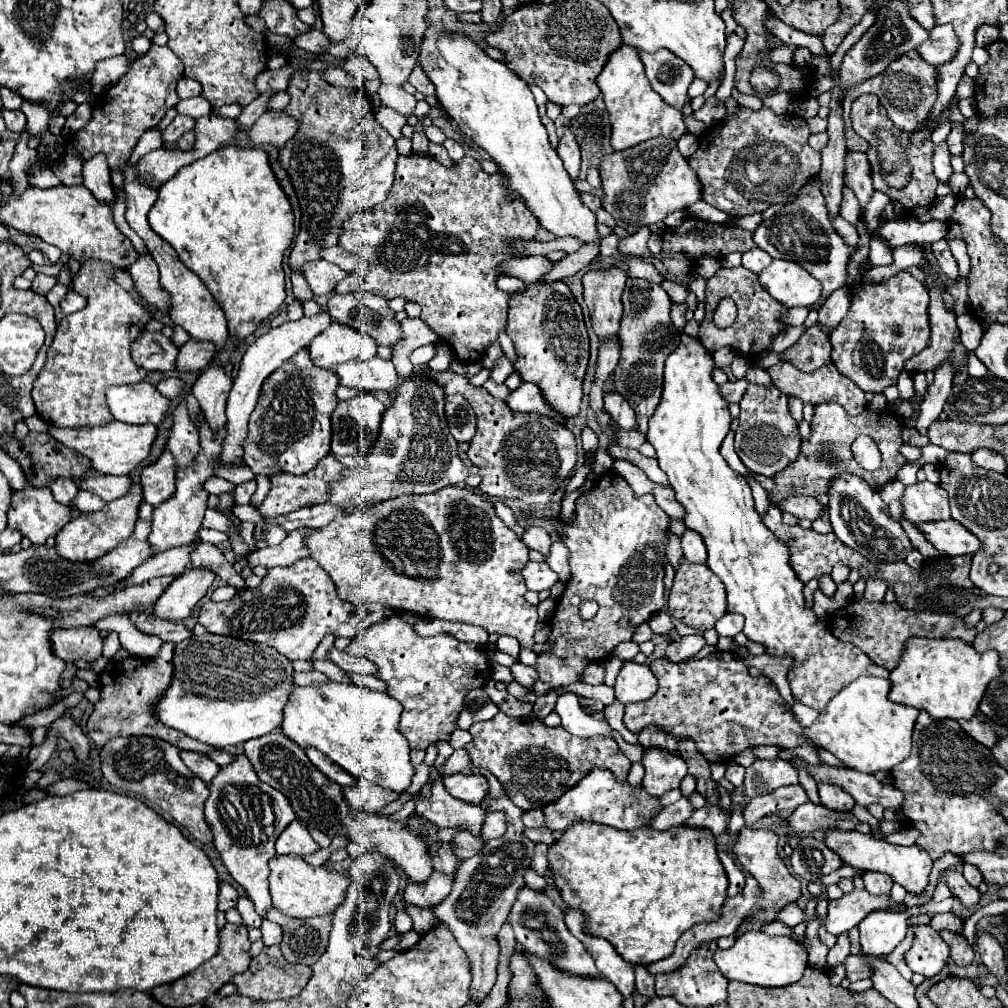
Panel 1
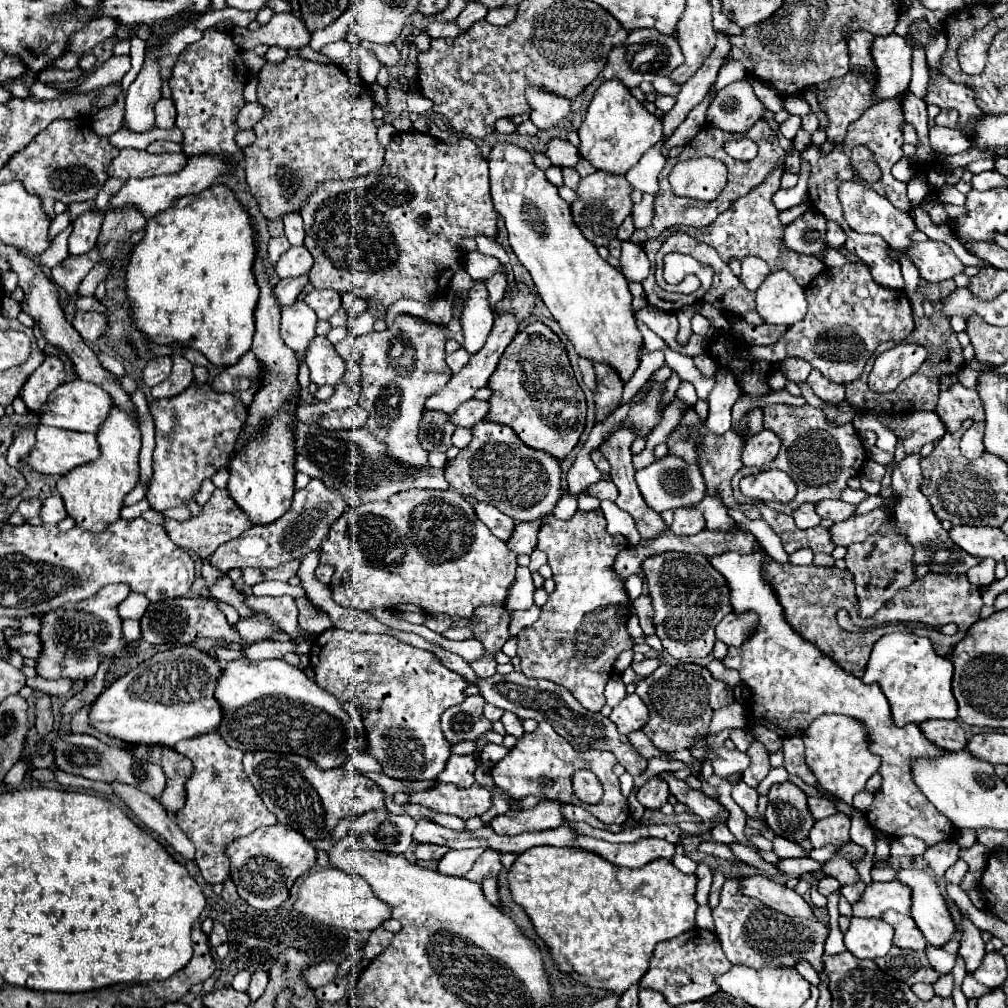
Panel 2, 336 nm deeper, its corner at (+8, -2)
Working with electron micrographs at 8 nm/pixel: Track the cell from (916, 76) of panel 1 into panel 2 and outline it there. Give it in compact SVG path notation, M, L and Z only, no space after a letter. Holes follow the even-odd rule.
M855 32L849 38L849 54L851 54L851 62L849 62L849 72L841 78L833 78L833 80L825 80L819 84L819 104L821 108L827 112L829 116L829 126L827 126L827 138L837 144L841 144L845 140L847 134L847 126L849 122L857 120L867 108L871 108L873 104L877 104L877 96L875 96L875 86L877 86L877 66L875 60L871 56L871 44L873 44L873 34L869 32Z

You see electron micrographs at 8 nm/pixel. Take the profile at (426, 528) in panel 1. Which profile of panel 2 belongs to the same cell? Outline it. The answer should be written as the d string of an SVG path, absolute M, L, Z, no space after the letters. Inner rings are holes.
M407 490L383 502L367 502L345 512L319 548L319 564L333 566L333 600L343 608L447 614L471 620L479 606L505 608L505 598L515 580L517 554L491 534L477 518L473 504L457 490Z

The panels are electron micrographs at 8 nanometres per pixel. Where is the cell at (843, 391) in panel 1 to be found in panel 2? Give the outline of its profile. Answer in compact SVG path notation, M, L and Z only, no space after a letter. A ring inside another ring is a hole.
M811 370L807 384L813 388L813 392L823 400L823 402L831 402L831 404L839 404L845 400L845 386L829 382L819 370Z

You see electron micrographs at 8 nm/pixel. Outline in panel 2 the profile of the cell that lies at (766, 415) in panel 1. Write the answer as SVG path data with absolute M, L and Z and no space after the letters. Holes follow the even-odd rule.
M763 428L757 434L753 434L751 430L745 430L743 440L745 440L745 446L741 452L741 460L745 466L757 466L757 468L769 464L777 456L781 446L779 436L767 428Z

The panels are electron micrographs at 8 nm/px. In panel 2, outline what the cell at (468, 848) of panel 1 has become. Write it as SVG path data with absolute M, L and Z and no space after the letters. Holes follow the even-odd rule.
M417 844L415 848L415 856L419 860L441 860L445 852L449 852L449 848L437 844Z

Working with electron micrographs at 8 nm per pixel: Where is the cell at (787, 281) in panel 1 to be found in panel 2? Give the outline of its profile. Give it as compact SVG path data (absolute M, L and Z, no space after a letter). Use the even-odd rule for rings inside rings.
M773 270L757 288L757 312L767 324L791 326L805 318L805 288L787 270Z

